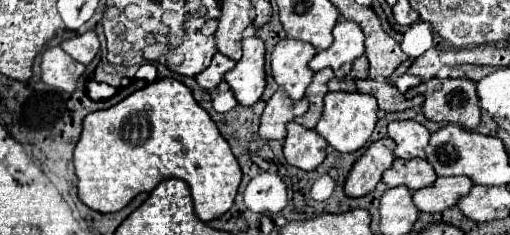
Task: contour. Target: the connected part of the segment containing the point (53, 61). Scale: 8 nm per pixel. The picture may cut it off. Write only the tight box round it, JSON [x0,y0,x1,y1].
[41,46,85,92]

